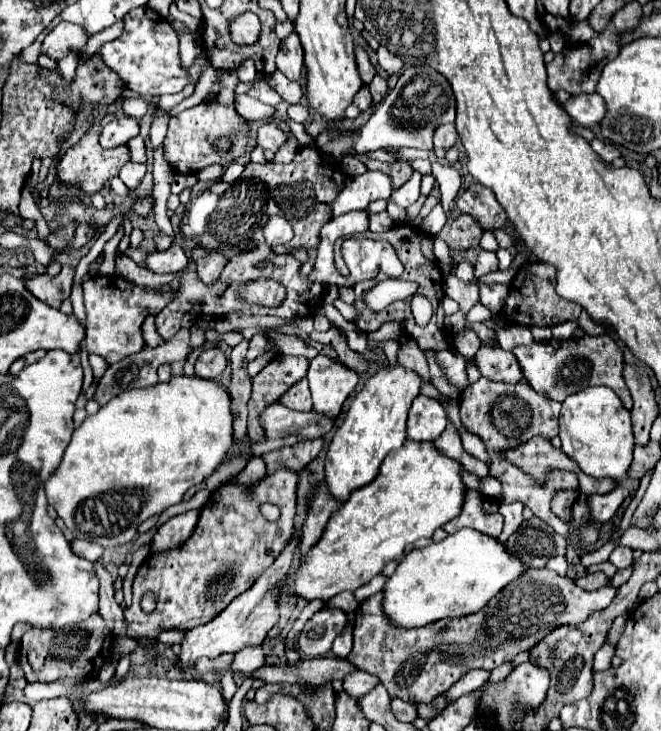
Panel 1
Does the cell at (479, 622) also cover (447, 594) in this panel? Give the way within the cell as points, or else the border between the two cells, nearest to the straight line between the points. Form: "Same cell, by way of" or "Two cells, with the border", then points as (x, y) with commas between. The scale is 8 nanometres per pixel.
Two cells, with the border (423, 626), (438, 621), (438, 619), (462, 618), (466, 617), (466, 615), (477, 613), (503, 590)

